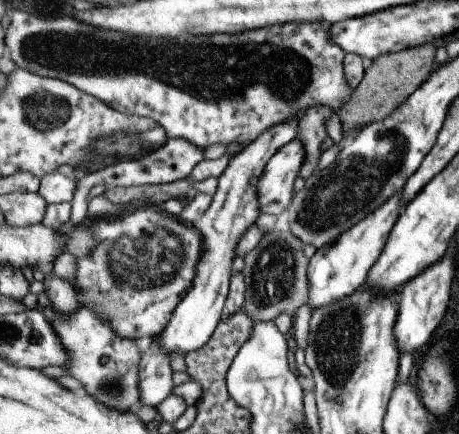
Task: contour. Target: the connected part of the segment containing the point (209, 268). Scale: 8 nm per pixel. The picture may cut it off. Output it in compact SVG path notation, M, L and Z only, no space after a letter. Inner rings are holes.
M290 119L265 130L265 133L251 145L231 159L229 167L218 178L218 190L213 196L210 208L194 224L203 238L203 253L197 264L193 288L182 299L181 304L173 312L168 326L162 332L163 345L169 353L179 350L186 356L189 352L201 349L208 344L224 318L225 304L231 289L233 264L237 258L239 245L242 237L257 224L262 214L259 185L273 156L298 136L298 119Z

